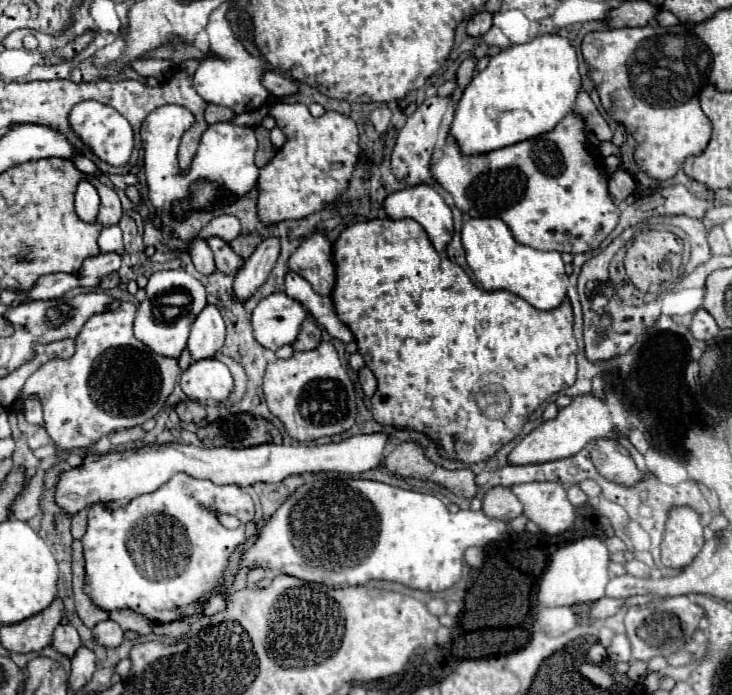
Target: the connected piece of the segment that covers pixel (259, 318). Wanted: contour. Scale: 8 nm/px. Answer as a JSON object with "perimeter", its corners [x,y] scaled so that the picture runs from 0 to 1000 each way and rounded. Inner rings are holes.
{"perimeter":[[[387,420],[370,423],[359,429],[343,452],[346,483],[359,501],[367,504],[400,495],[417,455],[419,449],[406,432]]]}

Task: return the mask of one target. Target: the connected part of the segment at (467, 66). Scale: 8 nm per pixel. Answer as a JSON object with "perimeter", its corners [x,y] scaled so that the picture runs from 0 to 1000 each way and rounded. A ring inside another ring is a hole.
{"perimeter":[[[643,81],[643,83],[633,86],[633,92],[627,95],[627,101],[624,101],[624,121],[627,121],[627,127],[624,127],[624,132],[616,138],[616,141],[619,141],[619,147],[624,147],[624,144],[627,144],[627,138],[630,138],[633,127],[643,118],[643,112],[646,112],[646,101],[649,101],[649,92],[652,92],[652,83],[649,83],[649,81]]]}

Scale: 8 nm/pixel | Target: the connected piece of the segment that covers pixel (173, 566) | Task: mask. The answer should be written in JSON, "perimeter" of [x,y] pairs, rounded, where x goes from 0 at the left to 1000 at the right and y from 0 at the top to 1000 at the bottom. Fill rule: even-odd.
{"perimeter":[[[239,682],[228,696],[206,711],[193,711],[179,719],[171,731],[141,734],[130,725],[122,731],[119,765],[111,774],[116,791],[116,852],[138,878],[179,875],[193,881],[209,895],[236,895],[250,886],[275,881],[275,863],[288,846],[294,846],[305,829],[305,817],[313,800],[321,794],[335,774],[335,754],[346,748],[346,719],[327,699],[296,699],[288,691],[269,691],[255,682]],[[294,731],[302,740],[327,745],[327,760],[313,763],[288,740]]]}

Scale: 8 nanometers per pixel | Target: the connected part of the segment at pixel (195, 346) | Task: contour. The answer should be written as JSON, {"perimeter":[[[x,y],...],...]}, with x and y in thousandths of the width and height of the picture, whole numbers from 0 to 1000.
{"perimeter":[[[283,437],[261,466],[255,501],[266,518],[291,515],[302,504],[305,489],[307,489],[307,463],[302,458],[302,449],[296,446],[296,440]]]}

